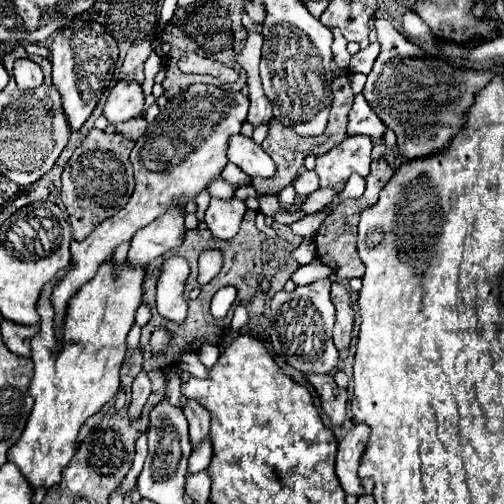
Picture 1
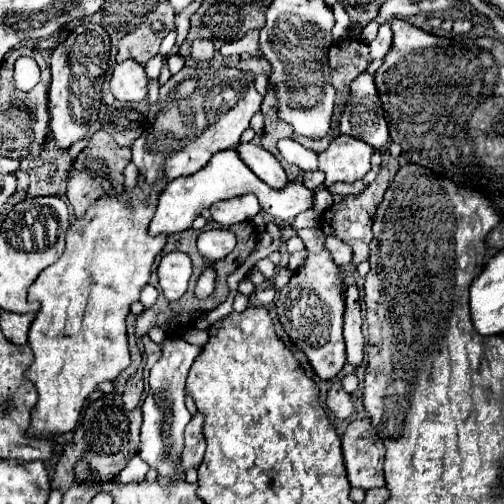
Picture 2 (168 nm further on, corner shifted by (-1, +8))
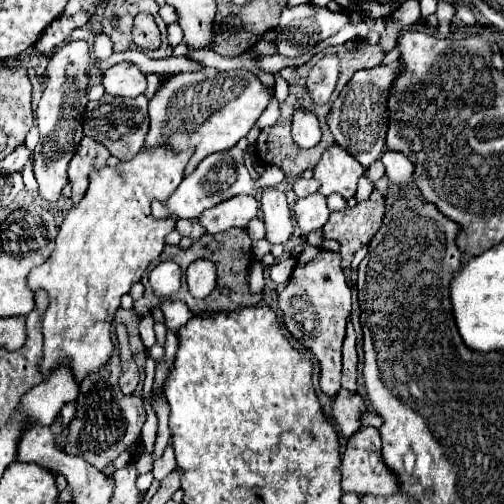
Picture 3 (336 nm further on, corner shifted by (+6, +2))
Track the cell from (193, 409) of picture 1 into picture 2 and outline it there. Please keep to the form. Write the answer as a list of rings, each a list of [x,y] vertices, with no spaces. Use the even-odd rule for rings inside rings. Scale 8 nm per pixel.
[[[198,412],[186,426],[184,432],[184,450],[180,454],[180,468],[182,472],[188,472],[192,468],[198,468],[204,456],[204,436],[202,436],[202,424],[204,416]]]

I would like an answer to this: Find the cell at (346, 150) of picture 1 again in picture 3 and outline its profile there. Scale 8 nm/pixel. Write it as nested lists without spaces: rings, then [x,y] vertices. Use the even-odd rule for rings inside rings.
[[[333,144],[323,152],[313,172],[315,178],[321,182],[319,192],[323,196],[337,192],[347,200],[355,196],[357,180],[365,174],[365,168],[347,150]]]

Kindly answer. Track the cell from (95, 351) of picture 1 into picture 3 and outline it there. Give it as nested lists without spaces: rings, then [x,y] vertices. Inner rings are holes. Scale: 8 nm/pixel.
[[[141,150],[135,158],[129,162],[121,162],[117,168],[101,168],[93,170],[89,176],[89,190],[83,196],[83,200],[73,206],[55,238],[55,250],[51,258],[35,268],[29,278],[27,286],[33,294],[39,290],[45,290],[49,296],[49,306],[41,318],[41,332],[43,332],[43,358],[39,362],[39,370],[43,374],[43,380],[49,380],[53,370],[67,362],[71,368],[71,374],[77,384],[81,384],[89,374],[99,372],[113,356],[113,340],[111,340],[111,322],[121,306],[119,300],[123,294],[131,290],[133,284],[141,280],[141,274],[153,262],[165,246],[165,236],[175,228],[173,218],[167,218],[165,222],[155,222],[151,216],[151,202],[153,200],[165,200],[173,194],[173,190],[183,180],[183,168],[189,162],[189,150],[187,152],[167,152],[167,150]]]

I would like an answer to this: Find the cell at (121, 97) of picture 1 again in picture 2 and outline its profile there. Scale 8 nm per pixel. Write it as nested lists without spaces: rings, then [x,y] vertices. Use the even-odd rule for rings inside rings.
[[[124,60],[116,64],[110,80],[110,92],[122,102],[140,102],[148,94],[148,76],[144,66],[136,60]]]

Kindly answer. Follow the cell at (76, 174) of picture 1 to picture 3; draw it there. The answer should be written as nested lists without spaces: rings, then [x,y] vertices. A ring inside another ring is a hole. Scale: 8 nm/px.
[[[83,138],[73,160],[69,162],[69,182],[73,186],[73,204],[81,202],[83,194],[87,192],[89,186],[89,172],[99,170],[103,166],[107,166],[107,158],[109,158],[109,150],[105,146],[101,146],[99,142],[95,142],[93,138]]]

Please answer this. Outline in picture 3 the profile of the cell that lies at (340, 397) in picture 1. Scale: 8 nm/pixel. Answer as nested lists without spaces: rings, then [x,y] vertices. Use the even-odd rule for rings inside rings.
[[[339,390],[333,400],[331,400],[331,412],[333,412],[333,422],[339,426],[341,434],[349,438],[361,424],[359,424],[359,414],[365,410],[363,398],[355,392],[349,390]]]

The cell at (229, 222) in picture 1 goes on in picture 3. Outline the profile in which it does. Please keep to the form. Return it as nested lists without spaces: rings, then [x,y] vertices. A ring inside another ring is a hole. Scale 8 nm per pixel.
[[[245,194],[229,198],[199,216],[199,224],[209,232],[225,232],[229,228],[247,228],[247,224],[257,216],[259,202]]]

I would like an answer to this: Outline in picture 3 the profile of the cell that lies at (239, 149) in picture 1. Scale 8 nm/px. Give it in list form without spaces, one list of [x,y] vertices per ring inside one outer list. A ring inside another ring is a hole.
[[[263,188],[261,210],[265,214],[267,240],[271,244],[283,244],[293,234],[293,216],[287,206],[285,194],[277,188]]]

